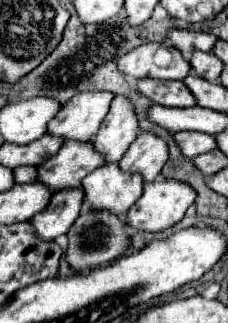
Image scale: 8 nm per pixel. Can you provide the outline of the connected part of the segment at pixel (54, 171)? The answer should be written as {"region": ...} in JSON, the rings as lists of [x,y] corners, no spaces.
{"region":[[[65,141],[57,155],[39,165],[39,181],[51,187],[51,191],[79,187],[83,177],[101,165],[103,157],[91,149],[91,141],[87,141],[87,145],[79,145],[79,141]]]}

